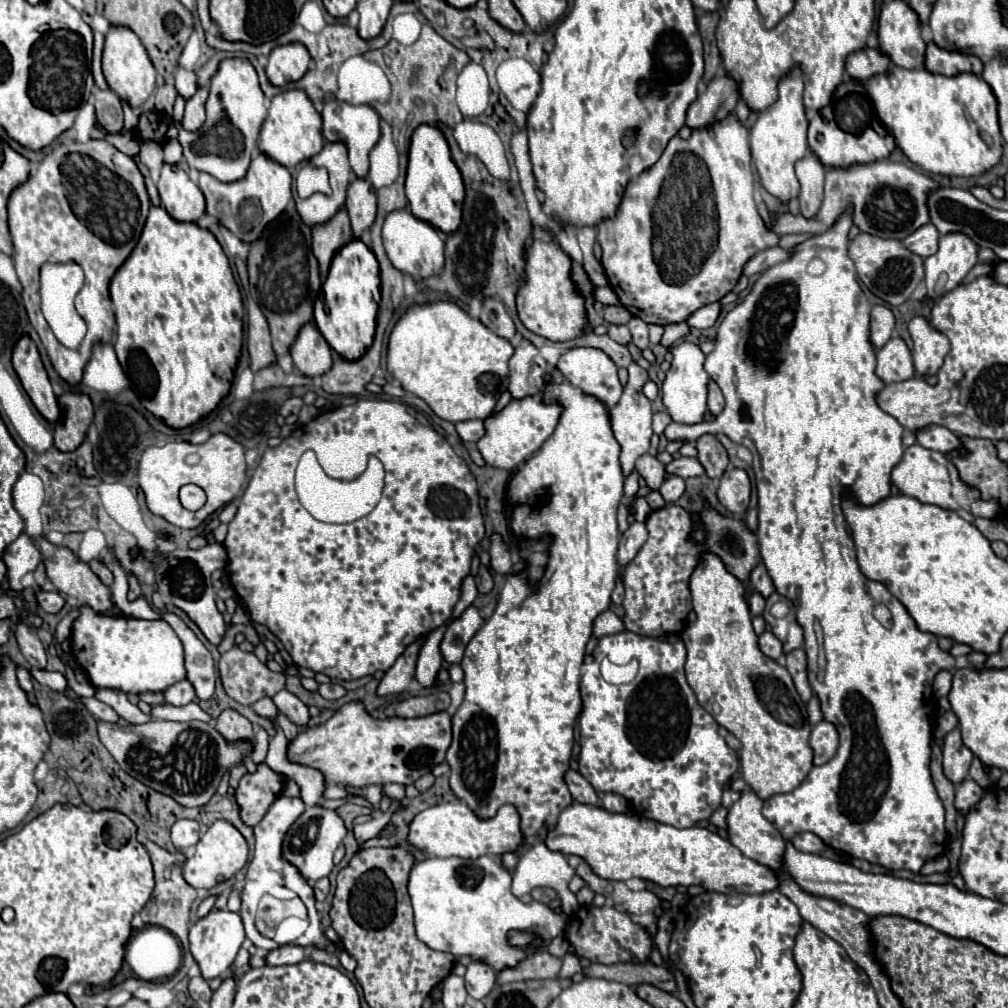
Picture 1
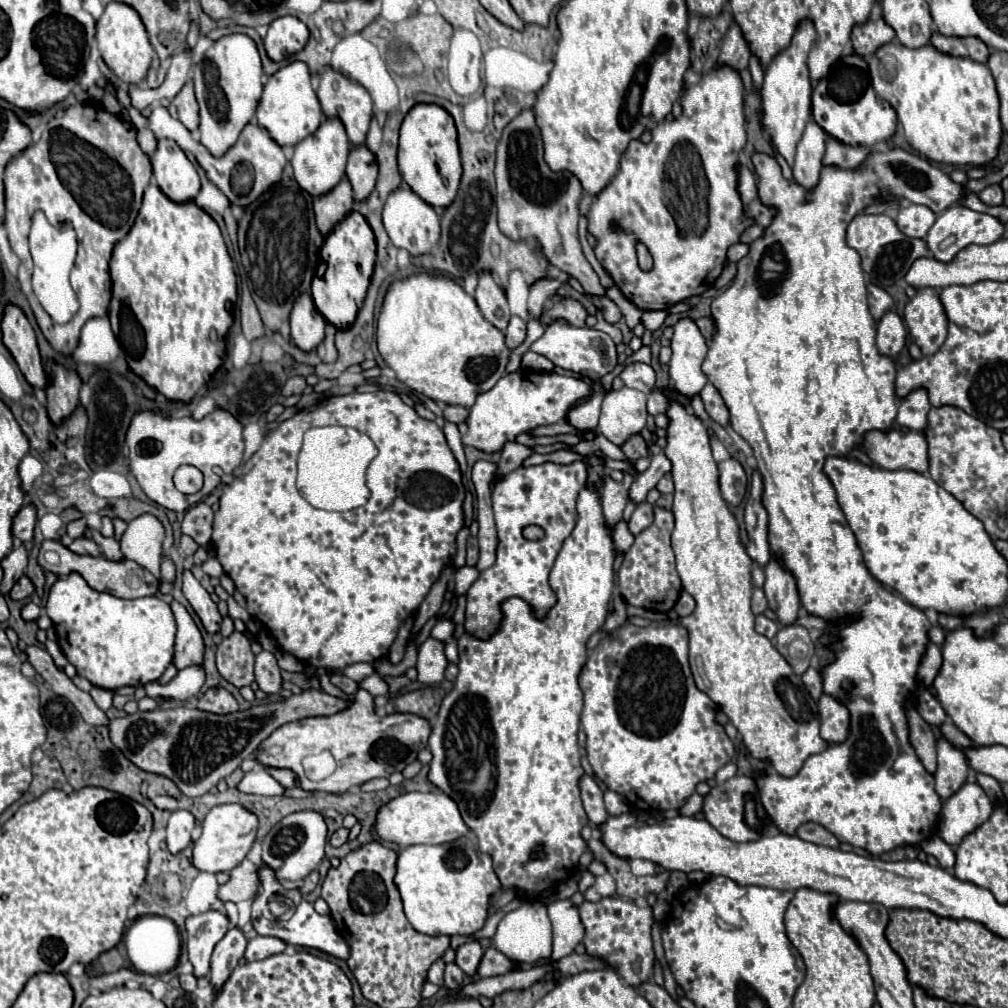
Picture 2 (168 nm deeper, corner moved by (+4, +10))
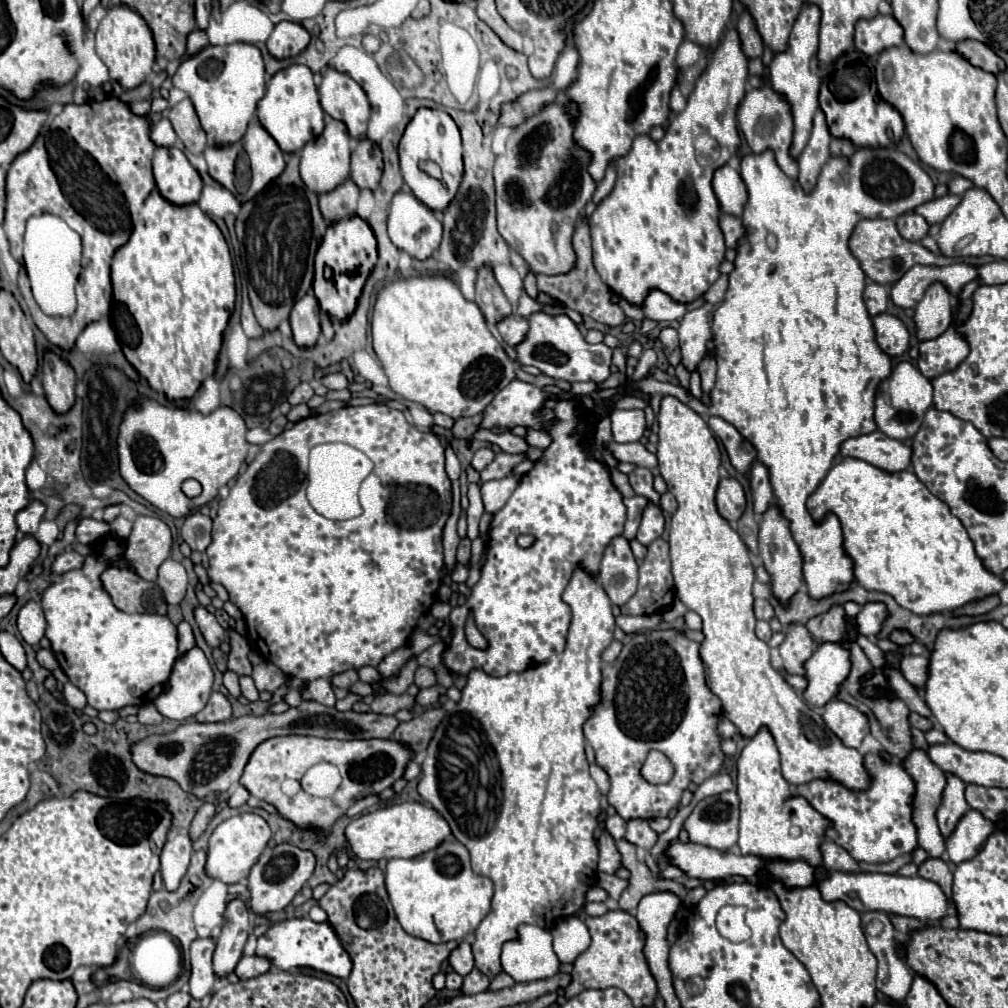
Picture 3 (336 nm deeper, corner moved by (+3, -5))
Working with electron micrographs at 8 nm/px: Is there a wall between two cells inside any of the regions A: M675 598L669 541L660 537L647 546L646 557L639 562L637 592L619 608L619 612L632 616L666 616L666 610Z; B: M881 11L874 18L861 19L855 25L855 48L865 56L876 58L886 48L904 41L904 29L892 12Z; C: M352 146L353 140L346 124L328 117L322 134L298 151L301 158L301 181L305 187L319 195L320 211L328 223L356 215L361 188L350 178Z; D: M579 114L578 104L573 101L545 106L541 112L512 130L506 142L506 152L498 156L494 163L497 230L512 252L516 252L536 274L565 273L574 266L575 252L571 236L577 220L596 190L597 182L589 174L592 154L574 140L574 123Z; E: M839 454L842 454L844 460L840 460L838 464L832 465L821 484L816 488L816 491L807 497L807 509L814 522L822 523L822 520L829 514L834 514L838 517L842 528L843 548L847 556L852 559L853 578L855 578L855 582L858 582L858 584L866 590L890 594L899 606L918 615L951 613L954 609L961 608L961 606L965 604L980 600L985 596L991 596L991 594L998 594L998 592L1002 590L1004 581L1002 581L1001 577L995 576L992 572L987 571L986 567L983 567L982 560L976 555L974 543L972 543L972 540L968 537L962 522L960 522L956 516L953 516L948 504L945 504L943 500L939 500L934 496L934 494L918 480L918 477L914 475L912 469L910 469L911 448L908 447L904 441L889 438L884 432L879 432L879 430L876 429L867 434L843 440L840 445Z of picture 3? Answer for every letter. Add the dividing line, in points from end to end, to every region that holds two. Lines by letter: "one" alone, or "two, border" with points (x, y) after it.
A: one
B: one
C: two, border (349, 177), (347, 176), (340, 183), (319, 195)
D: one
E: two, border (844, 457), (857, 457), (888, 471), (909, 468)

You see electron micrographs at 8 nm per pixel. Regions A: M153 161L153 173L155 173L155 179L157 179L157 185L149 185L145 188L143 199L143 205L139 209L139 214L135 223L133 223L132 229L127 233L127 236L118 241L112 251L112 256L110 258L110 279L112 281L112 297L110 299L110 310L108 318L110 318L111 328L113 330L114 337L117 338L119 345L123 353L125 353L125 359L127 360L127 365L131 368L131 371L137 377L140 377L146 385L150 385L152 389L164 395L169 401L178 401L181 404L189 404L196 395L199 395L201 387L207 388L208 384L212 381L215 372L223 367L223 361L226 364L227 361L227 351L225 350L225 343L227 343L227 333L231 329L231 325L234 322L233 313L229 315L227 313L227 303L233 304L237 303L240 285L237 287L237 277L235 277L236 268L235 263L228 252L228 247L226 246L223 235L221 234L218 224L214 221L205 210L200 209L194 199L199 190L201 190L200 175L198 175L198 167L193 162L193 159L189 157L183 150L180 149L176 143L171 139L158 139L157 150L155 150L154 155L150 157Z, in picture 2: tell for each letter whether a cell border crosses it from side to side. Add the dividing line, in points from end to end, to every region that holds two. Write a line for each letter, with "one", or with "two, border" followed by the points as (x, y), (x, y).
A: two, border (159, 188), (175, 202), (193, 201)

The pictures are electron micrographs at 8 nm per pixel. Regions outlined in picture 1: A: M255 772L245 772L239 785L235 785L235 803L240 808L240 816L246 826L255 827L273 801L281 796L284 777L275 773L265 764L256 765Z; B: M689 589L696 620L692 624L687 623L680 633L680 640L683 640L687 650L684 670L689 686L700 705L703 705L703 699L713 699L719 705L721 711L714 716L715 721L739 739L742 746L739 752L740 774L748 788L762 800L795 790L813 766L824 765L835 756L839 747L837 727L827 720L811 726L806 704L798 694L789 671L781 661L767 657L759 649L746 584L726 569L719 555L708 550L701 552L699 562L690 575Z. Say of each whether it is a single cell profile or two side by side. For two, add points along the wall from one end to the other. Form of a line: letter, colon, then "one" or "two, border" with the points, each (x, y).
A: one
B: two, border (812, 726), (809, 744), (813, 751), (812, 762), (814, 765)

